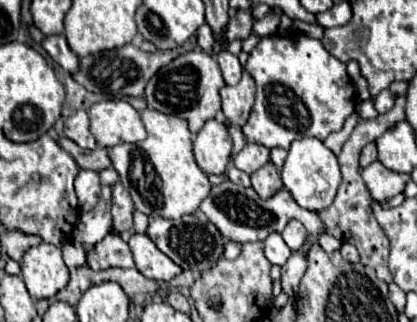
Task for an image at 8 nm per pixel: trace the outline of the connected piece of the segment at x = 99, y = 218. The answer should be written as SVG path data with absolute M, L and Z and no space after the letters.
M103 187L97 207L89 213L79 215L79 221L73 229L73 239L79 241L83 247L93 247L95 243L99 243L107 233L113 231L109 209L111 209L111 187Z

